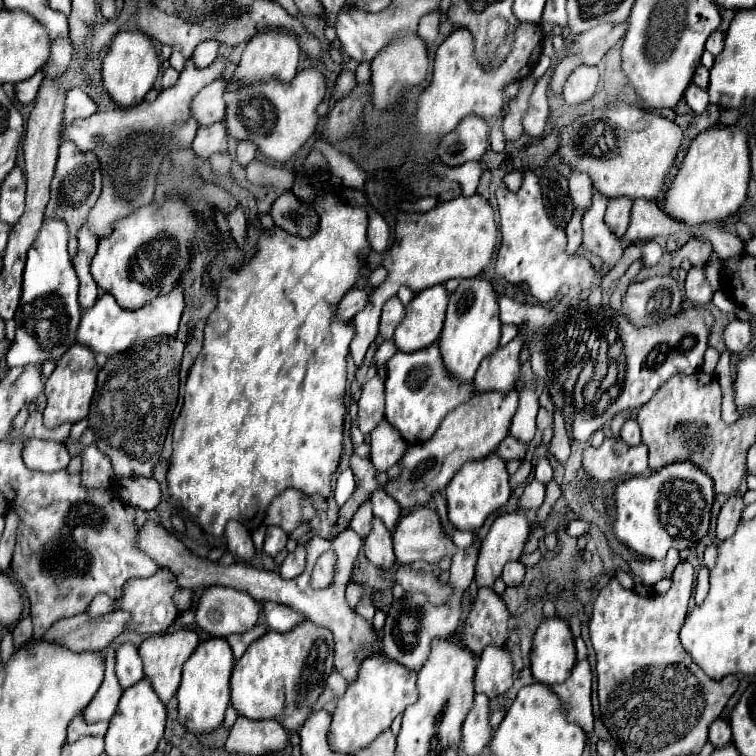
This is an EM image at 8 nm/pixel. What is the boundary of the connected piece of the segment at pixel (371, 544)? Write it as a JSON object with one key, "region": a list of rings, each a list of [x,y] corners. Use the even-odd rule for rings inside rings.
{"region":[[[374,518],[374,526],[370,536],[364,540],[364,556],[380,570],[392,570],[396,564],[394,548],[392,548],[392,532],[384,526],[380,518]]]}

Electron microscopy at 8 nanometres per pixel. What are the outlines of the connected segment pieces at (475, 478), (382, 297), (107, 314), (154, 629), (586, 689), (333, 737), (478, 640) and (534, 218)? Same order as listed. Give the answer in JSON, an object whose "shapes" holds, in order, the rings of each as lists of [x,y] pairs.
{"shapes":[[[[488,454],[482,460],[470,460],[464,462],[464,466],[454,474],[450,484],[446,486],[446,506],[448,506],[448,520],[458,530],[478,530],[486,518],[504,506],[512,494],[510,482],[508,482],[506,462],[502,458],[496,458],[496,454]]],[[[480,194],[458,196],[450,202],[438,202],[430,212],[400,214],[396,222],[396,236],[390,250],[382,254],[382,266],[388,270],[386,280],[372,290],[368,304],[352,318],[356,338],[350,344],[356,366],[362,364],[368,346],[378,336],[380,310],[386,300],[396,296],[400,286],[408,286],[412,292],[442,284],[450,278],[474,278],[492,258],[496,244],[494,212],[486,198]]],[[[178,280],[176,286],[168,294],[164,294],[160,298],[154,298],[152,302],[148,302],[146,306],[142,306],[138,310],[124,310],[124,308],[118,306],[118,302],[114,300],[112,294],[104,294],[104,296],[98,298],[98,302],[92,308],[82,310],[78,342],[86,344],[94,352],[104,352],[108,356],[116,350],[126,350],[128,346],[132,346],[132,342],[136,338],[152,338],[152,336],[158,336],[158,334],[174,336],[178,332],[182,312],[184,312],[182,280]]],[[[158,570],[154,576],[148,578],[132,578],[124,584],[122,588],[122,596],[114,602],[116,610],[124,610],[130,614],[128,620],[128,630],[140,632],[140,634],[164,634],[176,620],[176,616],[180,614],[178,608],[172,602],[172,594],[176,592],[176,578],[170,570]]],[[[588,660],[576,662],[572,676],[552,686],[554,694],[560,698],[568,720],[576,722],[590,736],[594,732],[594,714],[592,714],[592,670]]],[[[368,658],[360,666],[358,680],[348,686],[346,694],[338,698],[334,720],[330,726],[330,746],[342,754],[356,754],[356,750],[368,746],[384,730],[390,728],[392,720],[406,710],[408,704],[418,700],[416,672],[396,662],[382,662],[380,658]]],[[[480,588],[478,598],[458,634],[458,642],[472,650],[474,656],[480,656],[490,644],[504,646],[508,638],[508,620],[510,612],[506,602],[492,588]]],[[[532,170],[524,172],[518,192],[500,186],[496,190],[496,200],[500,208],[502,232],[502,244],[496,256],[496,274],[504,276],[512,284],[528,286],[530,294],[540,302],[550,302],[556,294],[566,290],[580,288],[582,292],[588,292],[596,286],[594,282],[600,280],[598,268],[588,258],[566,252],[566,236],[560,228],[552,226],[552,220],[544,208],[540,178]]]]}

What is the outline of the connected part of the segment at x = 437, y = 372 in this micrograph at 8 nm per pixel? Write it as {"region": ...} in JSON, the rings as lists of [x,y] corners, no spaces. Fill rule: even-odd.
{"region":[[[434,342],[428,348],[416,352],[398,350],[388,360],[388,378],[386,378],[386,420],[402,434],[410,444],[424,442],[432,438],[442,418],[456,406],[470,402],[474,398],[476,386],[474,380],[458,382],[440,356],[440,344]]]}

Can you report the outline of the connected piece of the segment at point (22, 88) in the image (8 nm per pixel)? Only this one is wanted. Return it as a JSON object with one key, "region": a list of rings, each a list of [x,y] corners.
{"region":[[[38,70],[32,78],[16,84],[16,100],[18,100],[20,104],[30,104],[30,102],[36,98],[42,80],[44,80],[44,70]]]}

